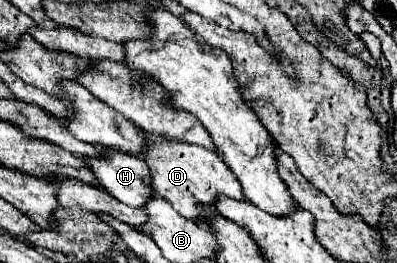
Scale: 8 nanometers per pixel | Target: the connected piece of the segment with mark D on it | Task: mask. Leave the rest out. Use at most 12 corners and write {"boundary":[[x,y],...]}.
{"boundary":[[147,134],[155,196],[199,224],[217,194],[243,198],[215,152]]}

